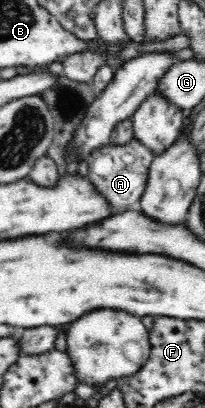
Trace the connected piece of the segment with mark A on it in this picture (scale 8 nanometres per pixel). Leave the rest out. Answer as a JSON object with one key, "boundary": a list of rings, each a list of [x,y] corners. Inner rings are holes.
{"boundary":[[[135,139],[123,146],[107,145],[94,151],[88,158],[88,179],[113,214],[123,213],[124,211],[137,208],[146,188],[147,173],[153,159],[154,156],[151,154],[150,149],[141,146],[141,143]]]}

